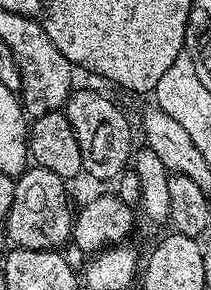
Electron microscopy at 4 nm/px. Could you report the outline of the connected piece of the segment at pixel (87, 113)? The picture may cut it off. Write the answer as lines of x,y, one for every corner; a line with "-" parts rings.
77,86
67,98
63,111
67,122
71,122
71,130
75,130
75,138
83,154
82,173
93,180
116,181
130,167
135,151
133,132
129,129
129,120
124,110
115,101
108,100
103,93

